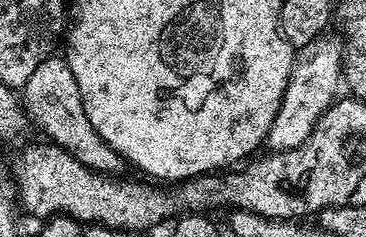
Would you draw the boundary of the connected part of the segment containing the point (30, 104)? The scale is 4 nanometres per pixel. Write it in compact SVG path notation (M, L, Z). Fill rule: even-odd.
M65 57L45 58L35 71L27 75L25 82L20 87L20 106L24 114L24 109L26 109L25 117L28 122L28 117L30 117L31 124L46 137L43 139L67 150L72 157L80 160L80 164L84 164L89 170L99 170L101 174L111 176L123 173L124 159L122 155L115 152L92 128L84 112L76 78L72 76Z

